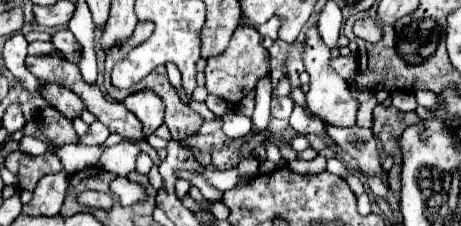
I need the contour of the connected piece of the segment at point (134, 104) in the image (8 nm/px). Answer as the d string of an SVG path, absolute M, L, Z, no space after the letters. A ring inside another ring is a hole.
M142 89L140 93L128 95L124 105L142 121L146 137L150 137L164 123L164 103L156 97L156 93L152 93L152 89Z

